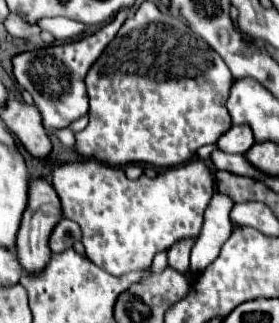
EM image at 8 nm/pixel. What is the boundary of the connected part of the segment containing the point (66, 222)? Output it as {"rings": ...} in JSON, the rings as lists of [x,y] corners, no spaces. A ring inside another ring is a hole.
{"rings":[[[62,219],[52,235],[50,235],[50,249],[54,253],[62,253],[64,249],[70,249],[74,247],[76,241],[82,241],[82,231],[80,231],[80,225],[70,221],[70,219]]]}

